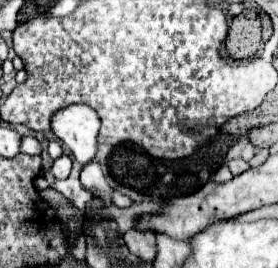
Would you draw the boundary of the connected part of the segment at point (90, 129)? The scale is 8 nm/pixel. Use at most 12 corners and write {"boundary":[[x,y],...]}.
{"boundary":[[69,105],[51,119],[51,131],[81,165],[97,155],[97,111]]}

